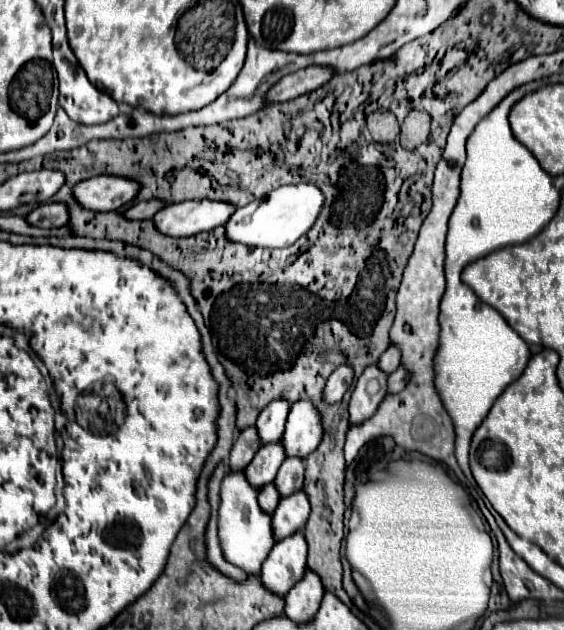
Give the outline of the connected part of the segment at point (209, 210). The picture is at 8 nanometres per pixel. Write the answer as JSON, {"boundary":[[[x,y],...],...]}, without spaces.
{"boundary":[[[185,200],[169,204],[153,216],[157,230],[165,236],[185,238],[199,232],[209,232],[217,226],[225,226],[227,218],[237,210],[231,202],[217,200]]]}

